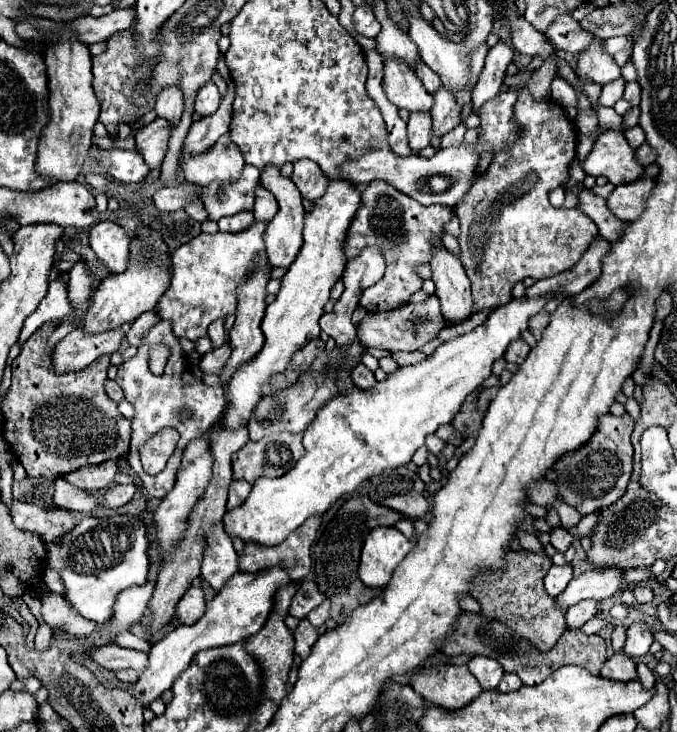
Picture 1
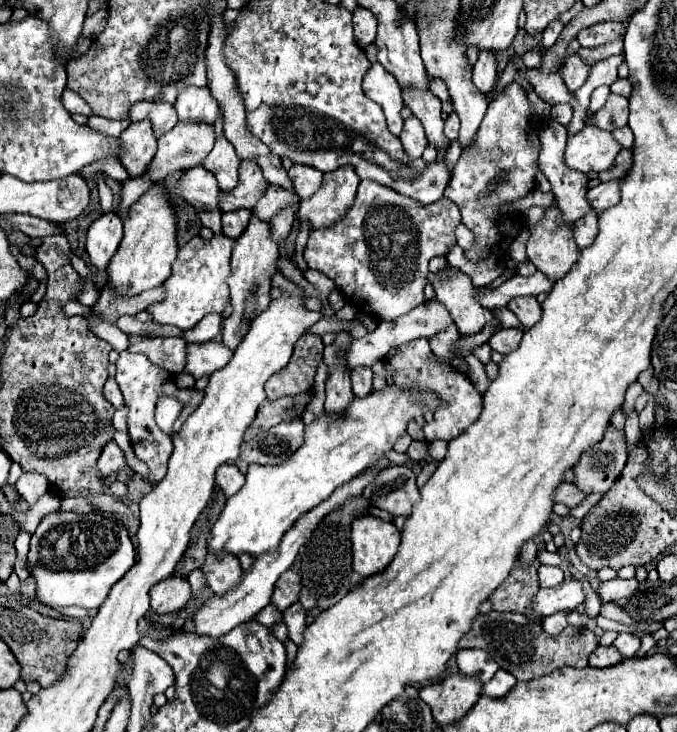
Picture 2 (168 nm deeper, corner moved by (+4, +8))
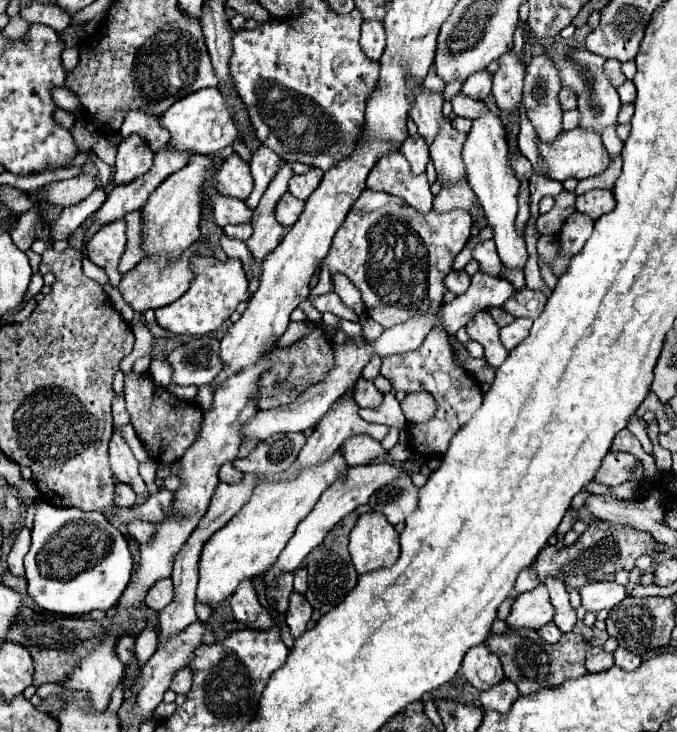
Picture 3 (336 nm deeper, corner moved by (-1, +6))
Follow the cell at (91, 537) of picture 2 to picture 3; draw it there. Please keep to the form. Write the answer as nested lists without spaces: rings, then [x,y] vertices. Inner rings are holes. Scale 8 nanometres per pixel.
[[[45,501],[41,505],[39,511],[35,509],[33,543],[25,555],[29,597],[41,609],[61,615],[83,615],[93,609],[109,611],[119,601],[133,571],[133,555],[125,535],[107,523],[101,513],[55,507]]]

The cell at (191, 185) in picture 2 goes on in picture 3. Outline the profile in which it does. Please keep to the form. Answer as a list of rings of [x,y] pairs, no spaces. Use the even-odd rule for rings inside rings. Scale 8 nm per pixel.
[[[213,191],[209,195],[209,205],[213,209],[213,219],[219,227],[225,227],[227,223],[247,223],[251,221],[253,211],[245,205],[245,201],[221,195],[219,191]]]

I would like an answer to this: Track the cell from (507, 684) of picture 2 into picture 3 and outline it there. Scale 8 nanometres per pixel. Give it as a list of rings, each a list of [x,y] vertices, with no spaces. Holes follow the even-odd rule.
[[[503,679],[499,685],[481,693],[481,705],[483,709],[495,709],[499,713],[507,713],[517,697],[519,697],[517,685],[509,679]]]

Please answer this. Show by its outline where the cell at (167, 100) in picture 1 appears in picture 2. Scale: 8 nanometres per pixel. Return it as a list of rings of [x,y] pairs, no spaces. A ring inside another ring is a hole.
[[[148,101],[134,103],[130,107],[128,121],[136,123],[136,121],[144,121],[144,119],[148,119],[152,123],[156,137],[164,135],[166,131],[170,131],[178,123],[176,111],[170,103],[148,103]]]

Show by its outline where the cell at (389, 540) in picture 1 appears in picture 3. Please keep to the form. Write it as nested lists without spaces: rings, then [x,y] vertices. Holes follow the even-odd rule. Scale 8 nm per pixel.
[[[381,513],[359,515],[349,537],[349,553],[359,575],[391,567],[399,557],[399,533]]]

